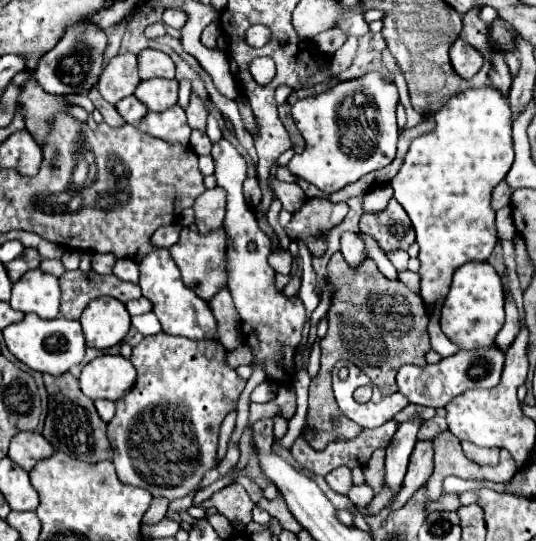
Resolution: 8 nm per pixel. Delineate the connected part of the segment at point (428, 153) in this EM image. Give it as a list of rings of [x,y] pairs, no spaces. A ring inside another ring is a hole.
[[[472,88],[452,96],[436,114],[436,128],[418,136],[400,172],[392,178],[394,198],[408,212],[420,244],[422,300],[436,306],[450,288],[452,274],[470,260],[486,260],[498,242],[496,214],[490,208],[494,186],[508,174],[512,148],[512,112],[496,88]]]

